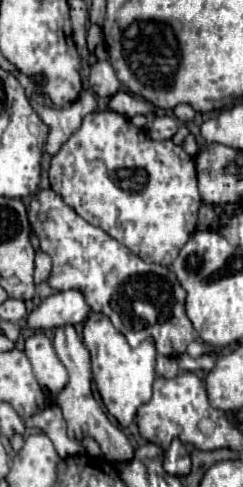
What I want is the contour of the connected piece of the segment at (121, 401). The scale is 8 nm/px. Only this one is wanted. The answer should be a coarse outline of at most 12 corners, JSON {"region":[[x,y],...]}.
{"region":[[91,312],[83,342],[93,380],[125,428],[155,380],[155,342],[131,348]]}

